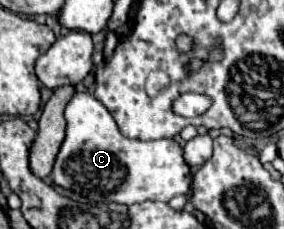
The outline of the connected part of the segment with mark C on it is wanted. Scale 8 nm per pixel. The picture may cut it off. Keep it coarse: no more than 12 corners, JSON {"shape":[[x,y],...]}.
{"shape":[[91,92],[67,104],[55,184],[93,202],[191,190],[173,138],[123,136]]}

